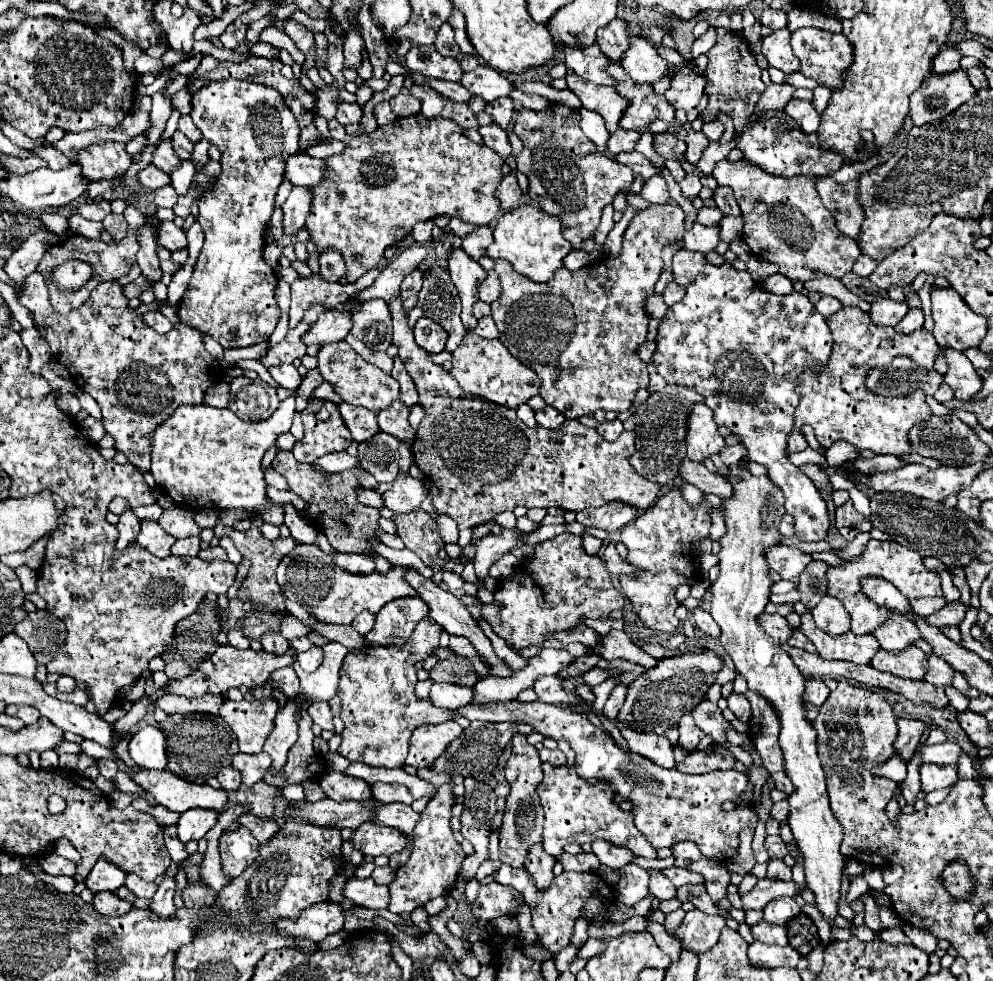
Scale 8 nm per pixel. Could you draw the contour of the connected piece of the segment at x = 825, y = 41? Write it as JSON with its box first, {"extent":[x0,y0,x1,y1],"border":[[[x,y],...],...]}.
{"extent":[791,28,853,88],"border":[[[797,28],[795,32],[791,32],[791,46],[793,46],[793,54],[801,60],[801,72],[805,76],[829,88],[839,88],[839,84],[843,84],[841,74],[845,68],[849,68],[853,60],[851,42],[843,34],[833,34],[819,28]]]}

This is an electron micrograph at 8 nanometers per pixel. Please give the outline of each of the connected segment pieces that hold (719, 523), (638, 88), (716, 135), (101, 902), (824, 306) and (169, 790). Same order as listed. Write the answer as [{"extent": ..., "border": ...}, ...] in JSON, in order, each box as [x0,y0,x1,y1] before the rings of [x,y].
[{"extent":[711,508,725,540],"border":[[[711,508],[711,540],[719,540],[725,532],[725,520],[719,512],[719,508]]]},{"extent":[609,60,675,132],"border":[[[609,60],[609,72],[615,78],[615,90],[619,96],[625,96],[629,100],[627,110],[623,112],[619,126],[625,130],[637,130],[637,132],[647,132],[649,124],[657,118],[671,122],[675,116],[673,106],[665,100],[665,96],[655,94],[651,84],[635,84],[621,68],[619,62]]]},{"extent":[703,120,723,142],"border":[[[713,120],[713,122],[705,122],[703,124],[703,134],[707,136],[709,142],[717,142],[723,134],[723,124],[721,120]]]},{"extent":[93,892,131,916],"border":[[[97,892],[93,898],[93,906],[103,916],[123,916],[131,910],[131,904],[125,900],[119,900],[115,892]]]},{"extent":[815,296,843,316],"border":[[[821,296],[821,300],[815,304],[817,310],[823,314],[823,316],[831,316],[835,310],[839,310],[843,304],[835,298],[829,298],[829,296]]]},{"extent":[133,770,227,814],"border":[[[143,770],[133,780],[155,798],[157,804],[183,814],[189,808],[211,808],[221,812],[227,796],[223,790],[215,790],[209,784],[195,784],[179,778],[167,770]]]}]

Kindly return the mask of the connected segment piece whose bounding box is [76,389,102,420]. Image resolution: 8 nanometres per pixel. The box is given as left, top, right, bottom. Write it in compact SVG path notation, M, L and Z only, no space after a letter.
M78 389L76 396L82 409L86 409L89 414L97 420L102 420L102 413L99 404L89 394Z

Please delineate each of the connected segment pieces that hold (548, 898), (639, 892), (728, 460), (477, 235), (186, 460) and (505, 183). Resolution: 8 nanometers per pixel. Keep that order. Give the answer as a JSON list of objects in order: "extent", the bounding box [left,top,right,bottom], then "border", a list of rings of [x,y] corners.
[{"extent":[495,866,615,954],"border":[[[501,866],[495,874],[495,882],[515,888],[525,902],[531,906],[531,924],[539,936],[539,942],[551,952],[557,954],[563,950],[563,946],[569,942],[573,934],[573,926],[579,918],[585,918],[593,924],[607,924],[611,920],[611,904],[615,902],[615,890],[595,872],[563,872],[557,878],[553,878],[553,884],[549,888],[537,888],[535,880],[525,868],[511,868]]]},{"extent":[617,864,649,906],"border":[[[627,864],[619,870],[621,878],[617,882],[617,900],[625,906],[637,904],[649,894],[649,874],[637,864]]]},{"extent":[717,444,747,466],"border":[[[735,444],[735,446],[725,446],[725,448],[721,448],[717,456],[721,458],[721,462],[723,462],[725,466],[731,466],[731,464],[737,464],[739,460],[747,458],[747,450],[743,450],[741,444]]]},{"extent":[463,226,493,260],"border":[[[477,226],[475,232],[469,232],[463,238],[463,250],[467,250],[469,256],[473,256],[475,260],[479,260],[483,256],[483,252],[487,250],[487,246],[493,242],[493,230],[489,226]]]},{"extent":[151,396,295,526],"border":[[[295,396],[283,400],[279,408],[261,422],[245,422],[231,410],[205,404],[179,406],[153,436],[151,474],[163,494],[175,504],[209,510],[245,510],[261,516],[263,522],[283,526],[285,510],[267,496],[261,458],[277,436],[289,432],[295,412]]]},{"extent":[499,172,521,210],"border":[[[509,172],[503,180],[501,180],[501,188],[499,188],[499,202],[503,210],[511,210],[519,206],[521,200],[521,188],[517,184],[517,176],[515,172]]]}]

